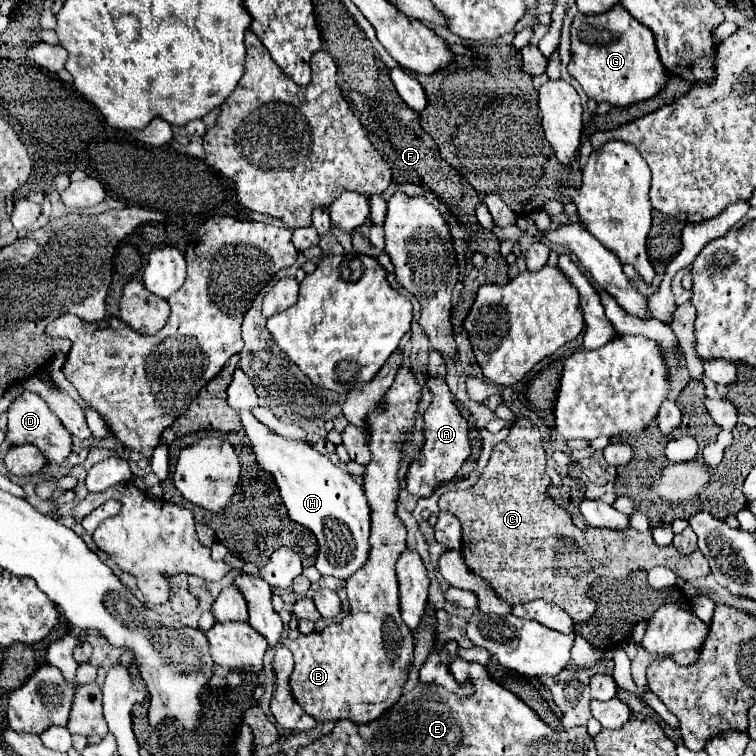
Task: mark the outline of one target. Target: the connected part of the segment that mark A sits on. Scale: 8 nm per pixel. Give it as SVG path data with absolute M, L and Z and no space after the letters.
M427 376L425 380L427 380L427 386L433 394L433 400L431 400L431 406L423 414L423 426L425 428L423 428L421 452L411 460L411 464L407 468L407 474L405 474L407 490L411 494L419 496L419 498L421 496L431 496L433 490L439 484L449 482L457 474L461 464L471 454L469 426L467 426L467 420L459 414L447 382L443 378L433 378L433 376Z

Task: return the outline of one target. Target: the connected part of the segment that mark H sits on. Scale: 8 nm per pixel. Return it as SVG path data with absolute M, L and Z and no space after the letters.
M249 410L241 412L241 422L247 438L251 440L255 456L261 458L261 468L271 470L275 476L279 494L285 508L289 510L291 520L319 536L319 554L313 566L317 566L321 574L339 580L351 578L359 568L365 566L371 550L371 508L367 504L363 486L349 472L335 466L327 456L319 454L311 444L285 440L273 434Z

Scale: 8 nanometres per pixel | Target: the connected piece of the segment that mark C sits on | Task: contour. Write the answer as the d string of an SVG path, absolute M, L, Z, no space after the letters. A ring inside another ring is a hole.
M517 418L507 438L493 448L479 482L461 492L445 492L439 498L439 508L461 520L465 564L489 580L501 598L513 606L541 598L563 608L575 624L581 624L597 610L589 590L603 576L625 578L633 570L649 570L653 566L667 566L683 580L711 573L701 550L683 556L671 544L659 548L653 544L651 532L637 532L635 528L577 528L571 516L549 500L547 488L551 478L545 470L541 442L539 428L527 418Z

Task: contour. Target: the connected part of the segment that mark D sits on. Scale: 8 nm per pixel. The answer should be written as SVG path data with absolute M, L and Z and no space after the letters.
M23 390L23 394L17 396L11 402L11 406L7 410L7 418L9 418L9 422L7 422L7 440L11 444L31 442L31 444L39 446L41 452L45 452L47 462L55 462L55 464L63 464L65 462L65 458L71 452L71 434L63 428L59 418L51 412L47 402L39 394Z

